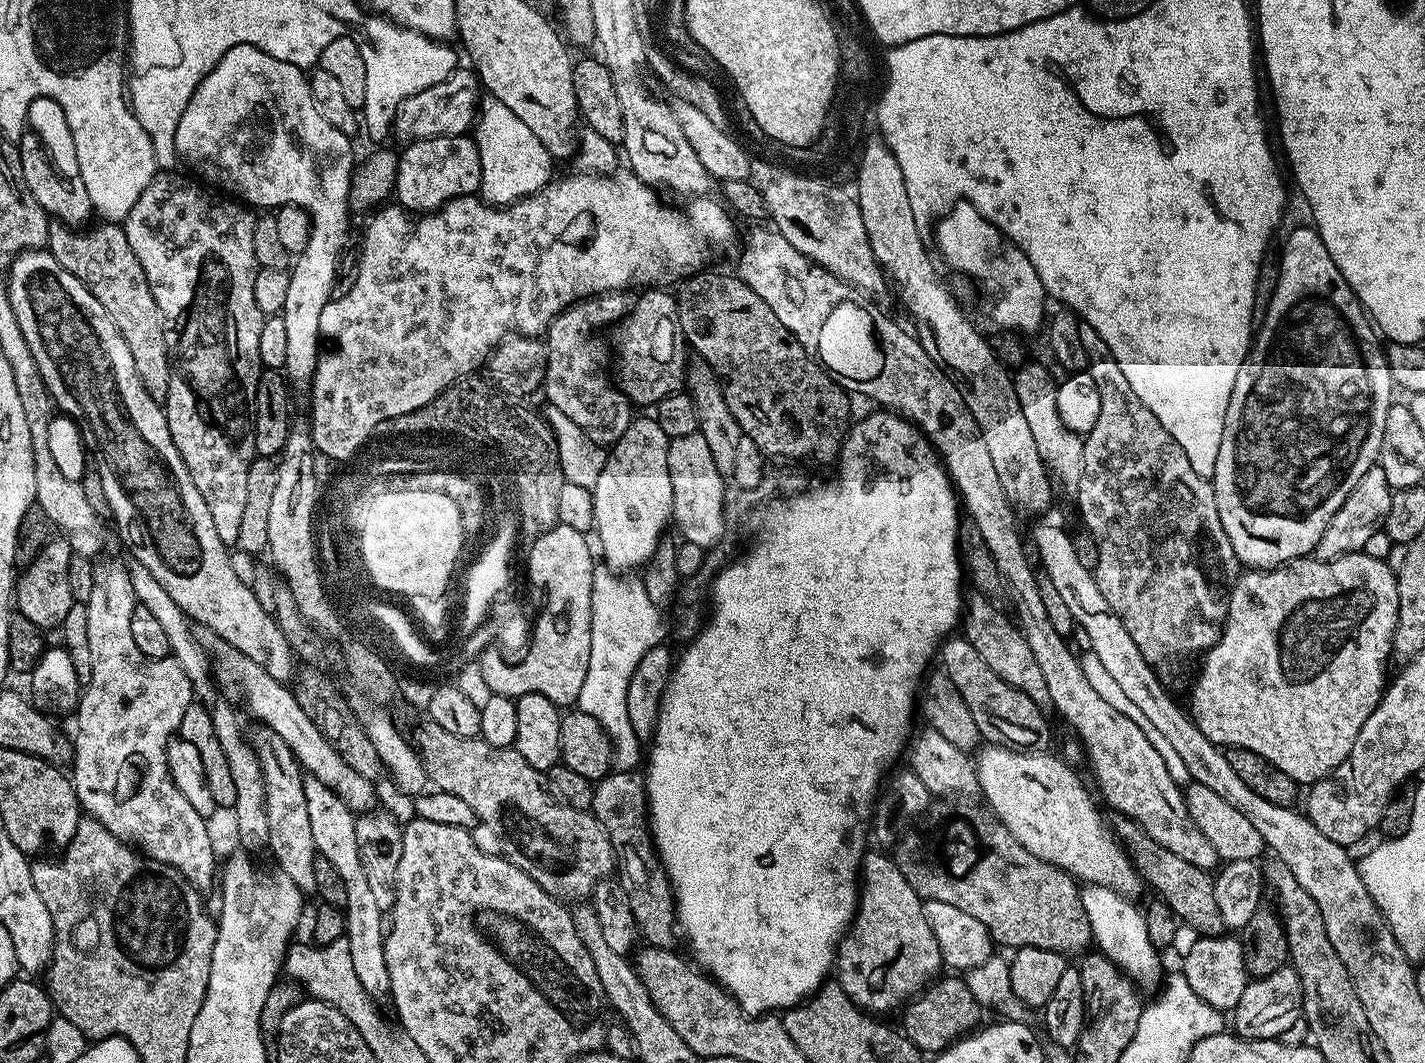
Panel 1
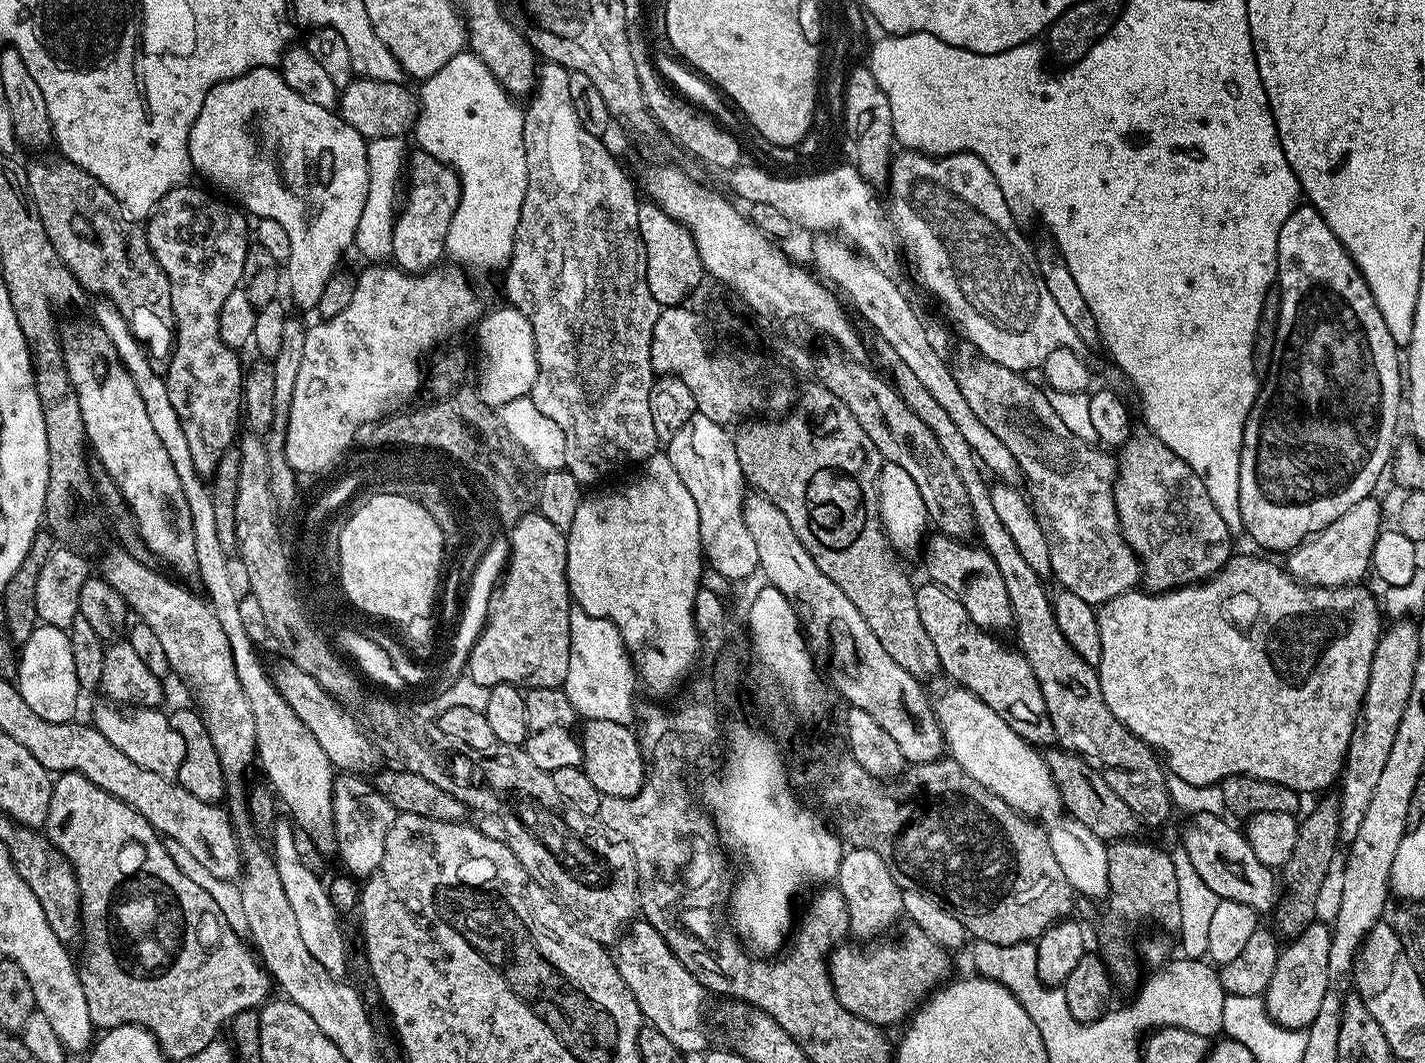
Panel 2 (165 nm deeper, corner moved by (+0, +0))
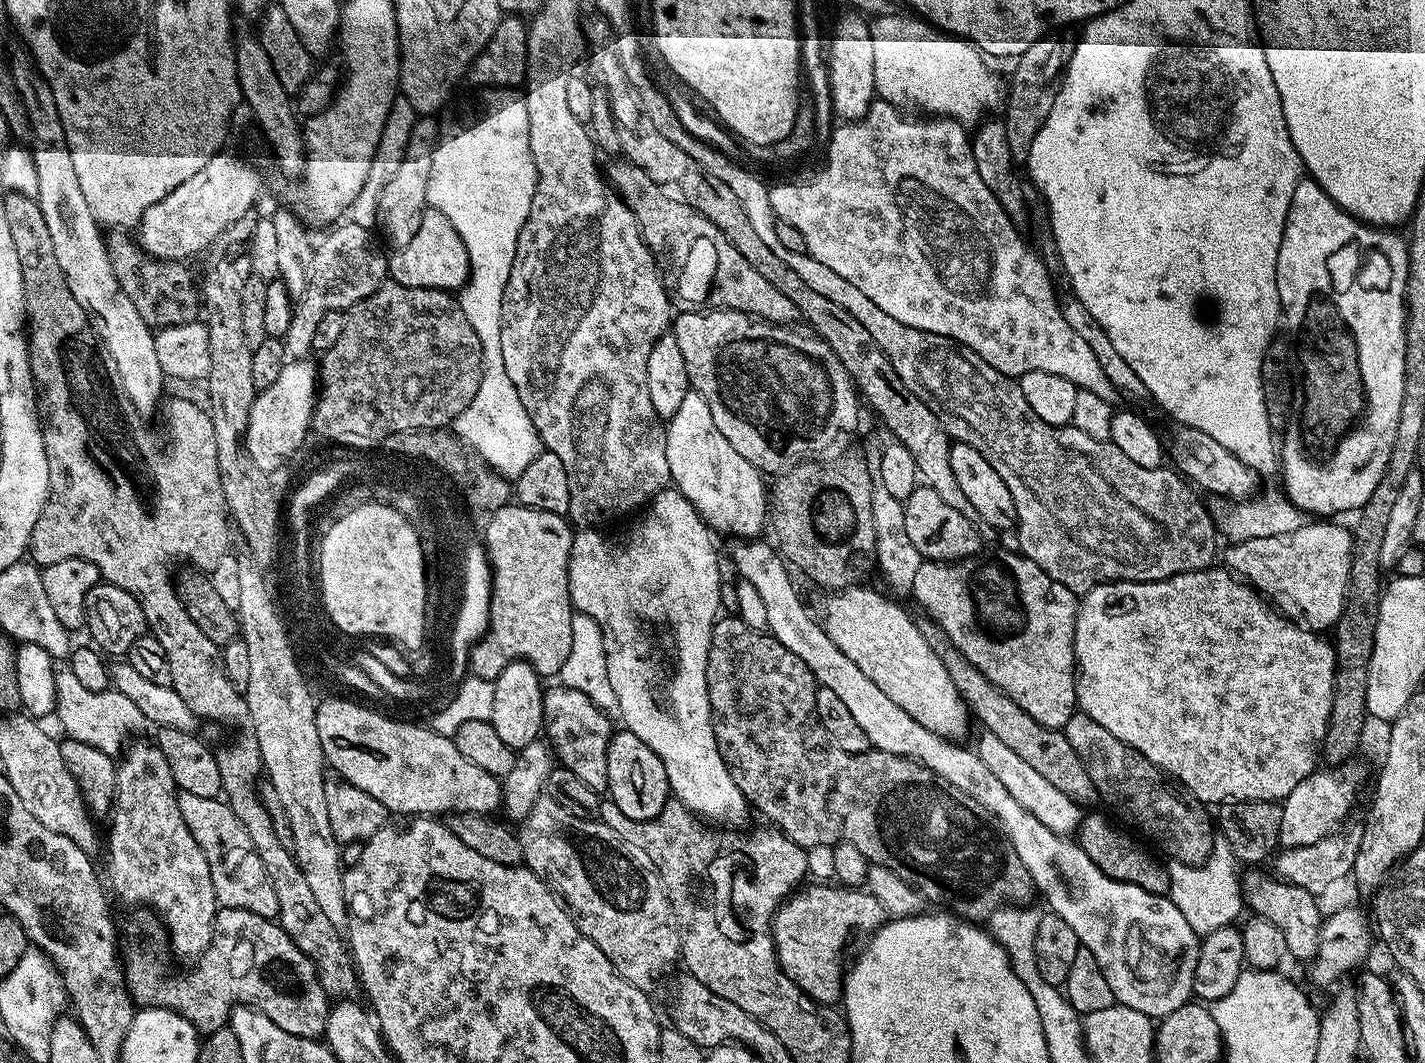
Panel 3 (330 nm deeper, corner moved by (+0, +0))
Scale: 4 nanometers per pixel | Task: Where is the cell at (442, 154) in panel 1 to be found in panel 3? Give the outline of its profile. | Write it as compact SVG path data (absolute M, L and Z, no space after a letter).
M427 207L422 214L422 222L414 238L402 249L393 251L388 256L388 275L394 282L402 282L402 286L422 286L423 288L443 288L445 290L459 290L470 279L470 265L468 251L454 226L450 226L450 218L442 214L442 210Z

